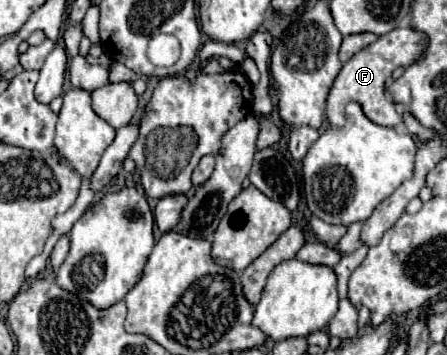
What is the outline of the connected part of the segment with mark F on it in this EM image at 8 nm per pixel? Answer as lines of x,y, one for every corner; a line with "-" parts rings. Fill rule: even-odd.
393,29
385,35
381,35
373,45
365,47
361,53
353,55
343,69
339,71
339,75
333,81
333,87
329,91
327,97
327,119
333,127
341,127
343,119
345,119
345,105
349,101
357,101
363,109
363,113
377,125
385,125
385,127
399,127
403,123
401,115
395,109
395,103
391,99
385,99
385,81
391,77
391,73
403,65
409,67
411,63
415,63
423,51
427,47
427,35
421,31
413,31
409,29

